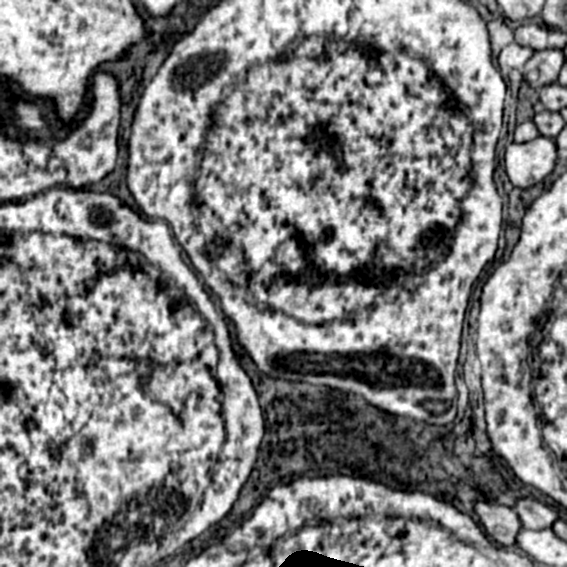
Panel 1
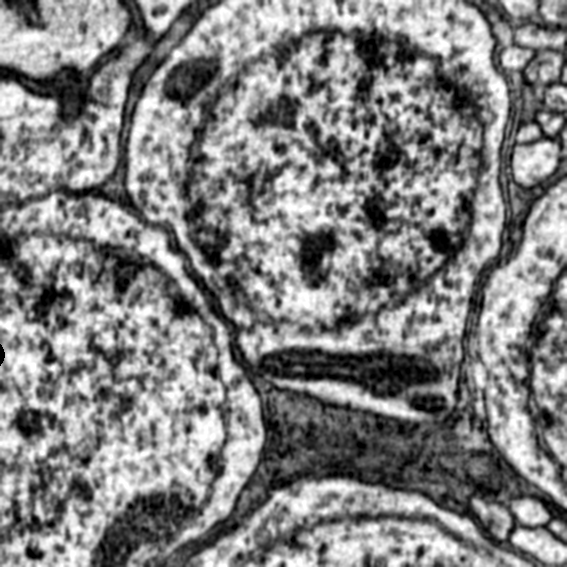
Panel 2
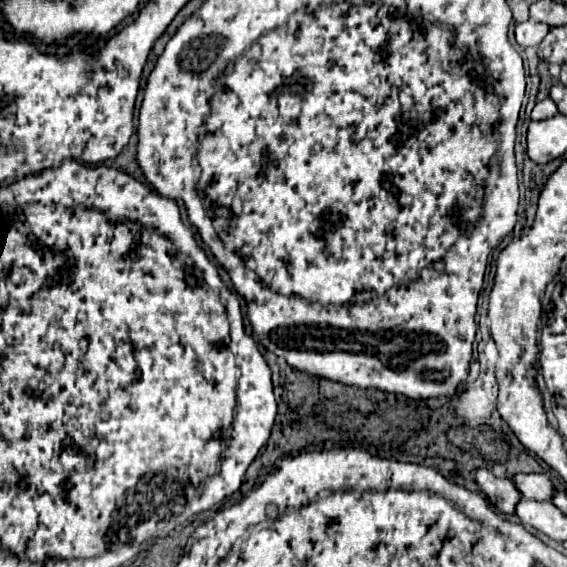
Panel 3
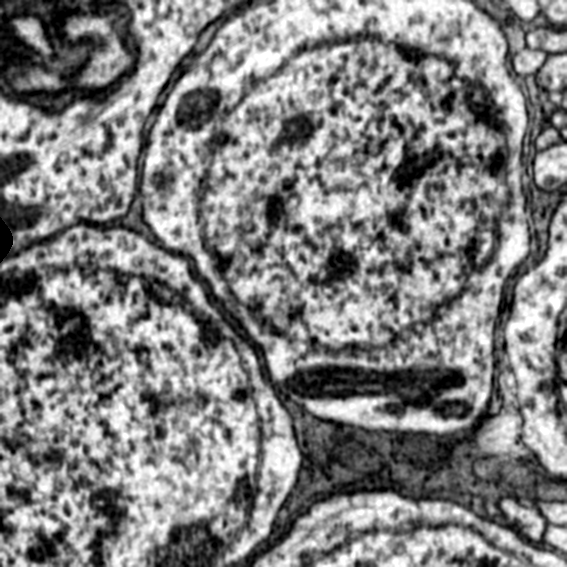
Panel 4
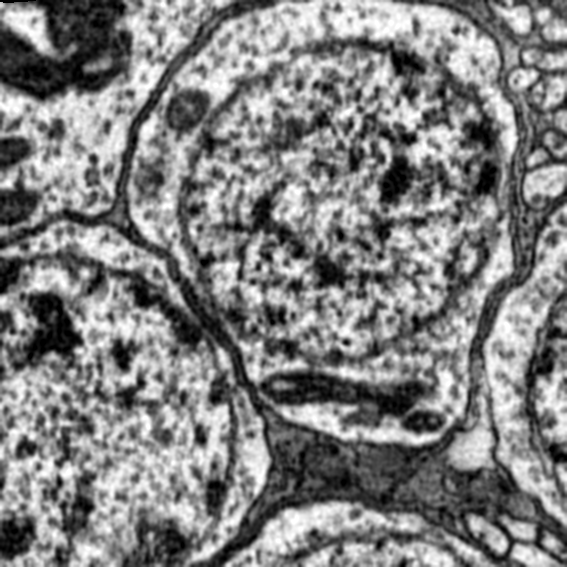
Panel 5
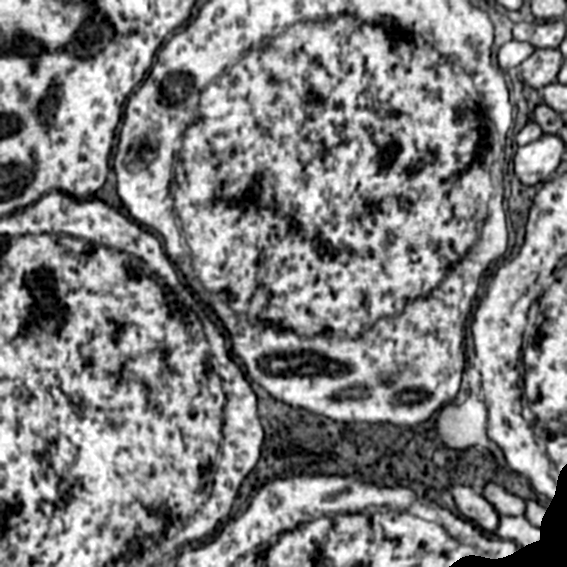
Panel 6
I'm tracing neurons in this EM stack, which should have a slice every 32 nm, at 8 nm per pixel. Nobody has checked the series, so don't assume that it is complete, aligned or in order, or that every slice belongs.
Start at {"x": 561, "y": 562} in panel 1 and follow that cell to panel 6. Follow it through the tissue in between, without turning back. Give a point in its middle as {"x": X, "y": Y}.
{"x": 512, "y": 528}

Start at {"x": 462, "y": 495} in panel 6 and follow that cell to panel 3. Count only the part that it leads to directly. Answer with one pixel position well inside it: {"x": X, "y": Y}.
{"x": 503, "y": 493}

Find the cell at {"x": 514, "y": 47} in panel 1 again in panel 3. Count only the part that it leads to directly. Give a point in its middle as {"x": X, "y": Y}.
{"x": 529, "y": 33}

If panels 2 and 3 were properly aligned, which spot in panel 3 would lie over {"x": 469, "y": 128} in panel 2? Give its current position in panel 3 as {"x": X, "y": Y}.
{"x": 484, "y": 104}

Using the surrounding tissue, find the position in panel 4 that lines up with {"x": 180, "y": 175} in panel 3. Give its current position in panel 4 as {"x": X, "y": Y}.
{"x": 189, "y": 229}

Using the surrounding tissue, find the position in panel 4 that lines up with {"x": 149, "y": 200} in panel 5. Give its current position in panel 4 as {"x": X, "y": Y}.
{"x": 162, "y": 203}

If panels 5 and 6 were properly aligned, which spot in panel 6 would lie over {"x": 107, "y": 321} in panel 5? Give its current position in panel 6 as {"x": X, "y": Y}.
{"x": 99, "y": 297}

